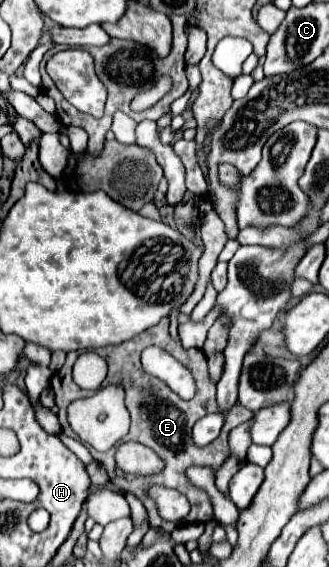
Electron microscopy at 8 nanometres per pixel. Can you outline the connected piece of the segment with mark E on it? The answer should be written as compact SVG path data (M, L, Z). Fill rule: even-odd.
M163 317L159 325L151 327L149 331L143 331L141 335L137 335L137 337L131 339L131 341L125 341L125 343L119 343L119 345L107 345L105 349L93 349L93 351L99 353L99 355L107 361L107 365L109 365L109 373L107 373L107 377L105 377L105 381L103 381L101 387L107 387L107 385L113 385L113 383L115 383L115 385L123 385L123 389L125 389L125 407L127 407L129 413L131 413L131 431L129 431L129 435L125 437L125 441L139 441L139 443L151 447L151 449L163 459L165 467L163 467L163 471L159 471L159 473L155 473L155 475L151 475L151 477L131 477L131 475L123 473L121 469L117 469L117 467L113 465L113 453L115 453L113 449L107 451L107 453L99 453L99 451L95 451L95 449L89 449L91 455L93 455L93 459L97 459L99 463L103 463L103 465L107 467L107 471L109 471L109 481L111 481L119 491L123 491L123 493L133 493L133 495L147 507L147 511L149 511L149 525L151 525L153 529L161 529L161 531L165 531L165 533L171 533L171 531L173 531L175 527L179 527L179 525L185 525L185 523L205 523L207 519L211 519L213 507L209 507L209 499L205 499L205 493L201 493L201 489L193 487L193 485L185 479L185 469L187 469L189 465L209 465L209 467L213 467L213 469L217 471L219 465L221 465L221 463L225 461L225 457L229 455L229 445L227 445L227 435L229 435L229 431L231 431L233 427L237 427L237 425L249 421L255 413L249 411L247 407L241 407L239 403L235 403L233 407L229 407L229 409L225 411L225 415L223 415L223 417L225 417L225 425L223 425L223 429L221 429L221 435L219 435L213 443L209 443L207 447L195 447L195 445L191 443L191 427L193 427L193 423L195 423L197 419L205 417L205 413L215 413L215 411L219 409L219 405L217 405L217 393L215 393L215 383L211 381L211 377L209 377L209 373L207 373L205 357L203 357L203 355L201 355L199 359L191 357L193 351L183 349L183 345L181 345L179 341L175 341L175 339L169 335L169 317ZM149 345L159 345L159 347L163 347L165 351L169 351L175 359L179 359L179 361L193 373L193 377L195 377L195 381L197 381L197 395L195 395L191 401L179 399L163 381L159 381L157 377L153 377L153 375L149 375L149 373L143 371L143 367L141 367L141 351L143 351L145 347L149 347ZM149 483L159 483L159 485L165 485L165 487L171 487L171 489L181 491L181 493L189 499L189 503L191 503L189 515L187 515L185 519L177 521L177 523L163 521L163 519L159 517L157 509L155 509L155 503L153 503L153 501L147 497L147 493L145 493L145 487L147 487Z

